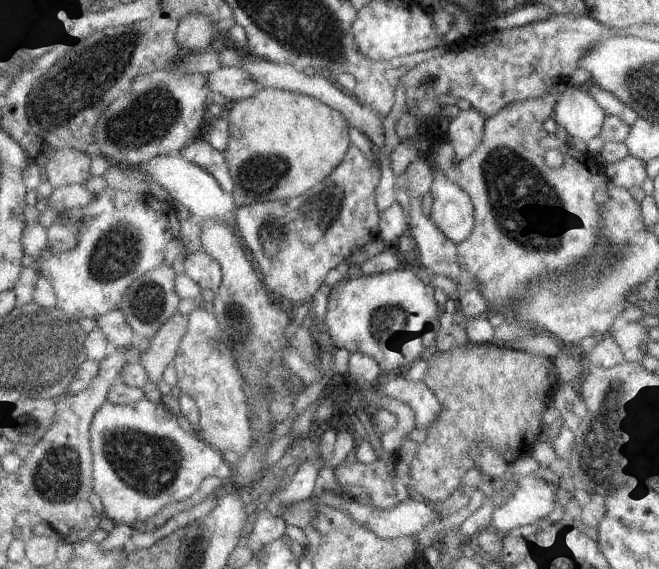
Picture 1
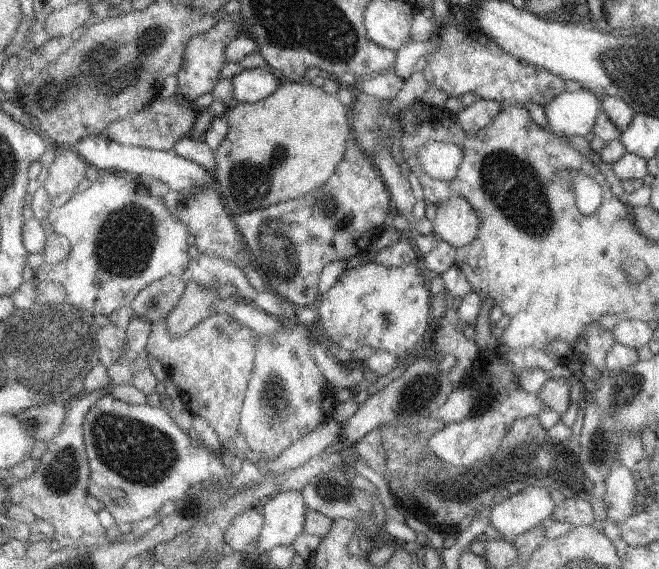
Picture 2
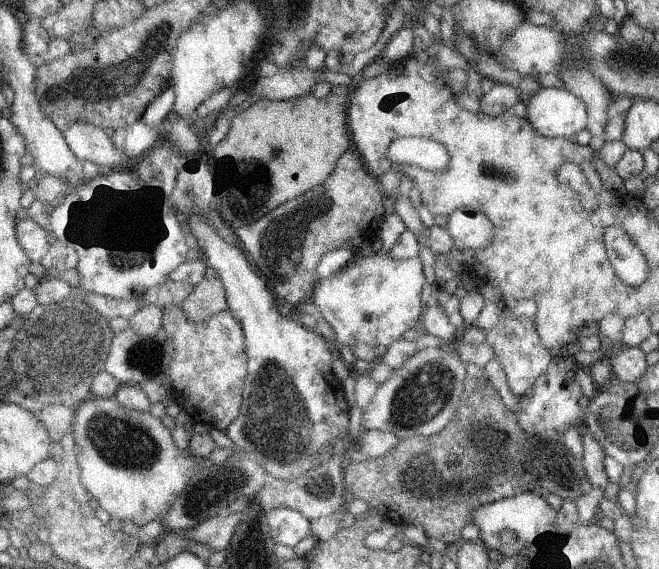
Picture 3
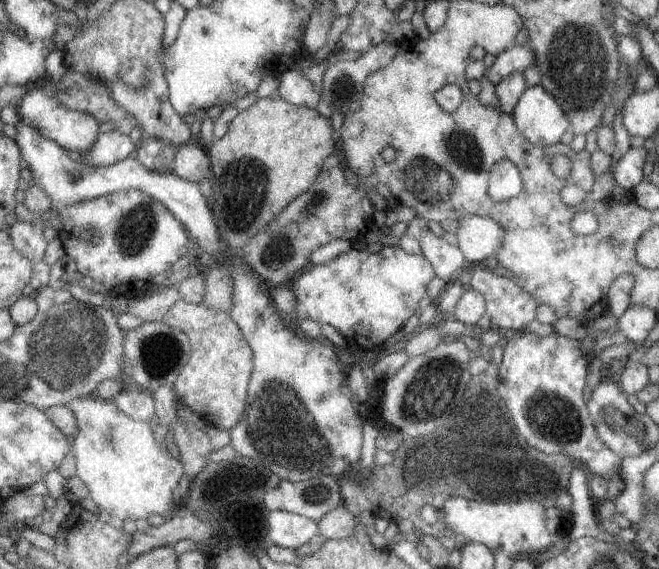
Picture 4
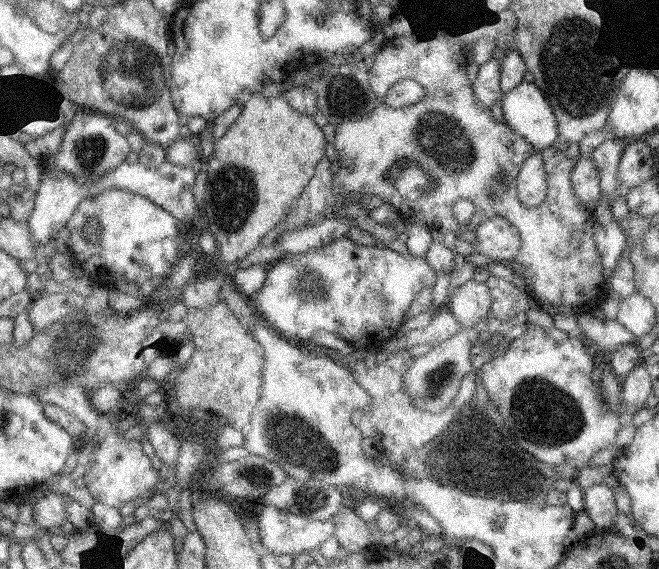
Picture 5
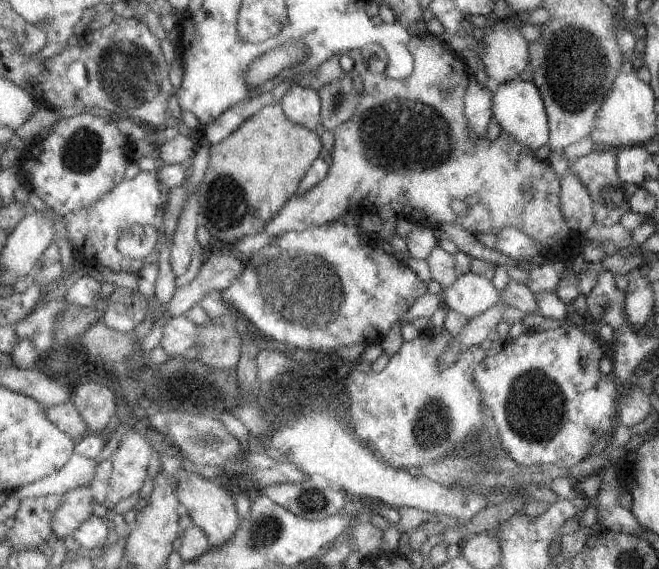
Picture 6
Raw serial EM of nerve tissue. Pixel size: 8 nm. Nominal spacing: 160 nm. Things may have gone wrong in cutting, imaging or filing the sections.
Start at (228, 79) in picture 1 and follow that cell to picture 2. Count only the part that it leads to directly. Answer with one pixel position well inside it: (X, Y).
(251, 86)

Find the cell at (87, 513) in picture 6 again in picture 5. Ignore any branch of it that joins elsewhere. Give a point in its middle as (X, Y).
(52, 512)

